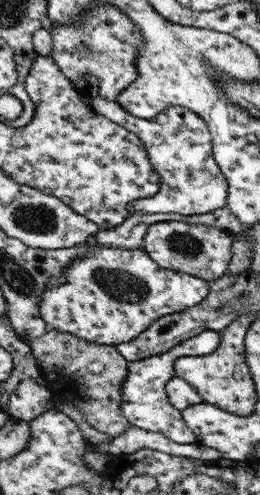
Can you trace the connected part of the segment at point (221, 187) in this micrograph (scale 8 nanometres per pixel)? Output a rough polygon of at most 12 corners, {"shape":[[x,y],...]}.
{"shape":[[108,99],[94,112],[147,145],[161,176],[130,216],[227,207],[209,124],[186,107],[140,119]]}

